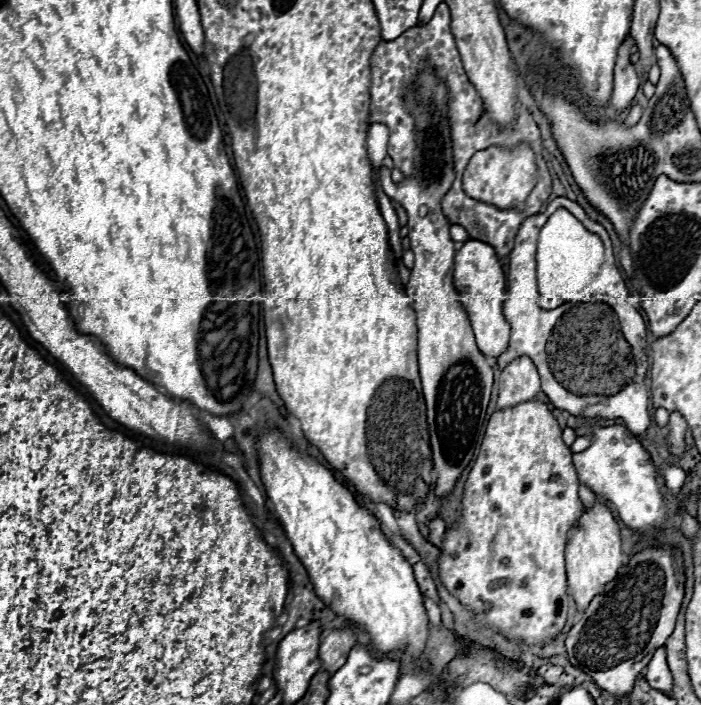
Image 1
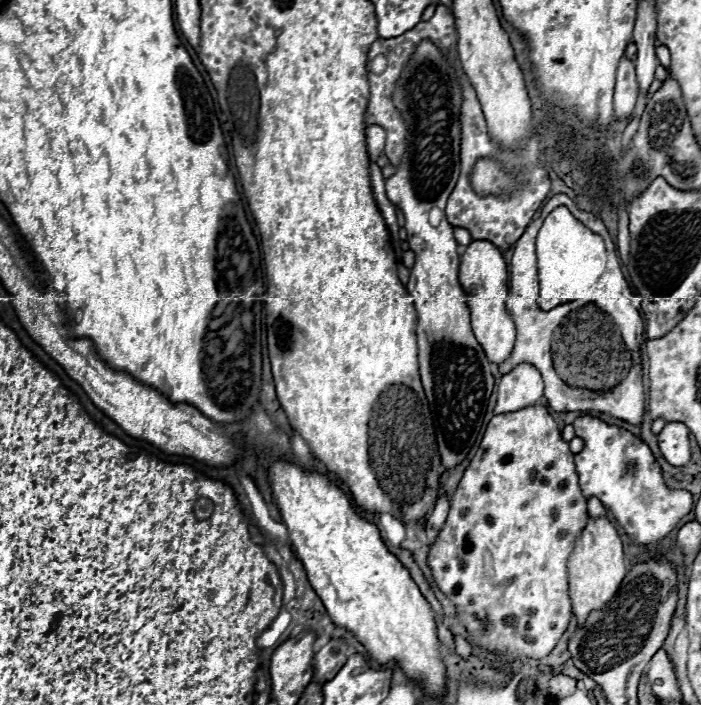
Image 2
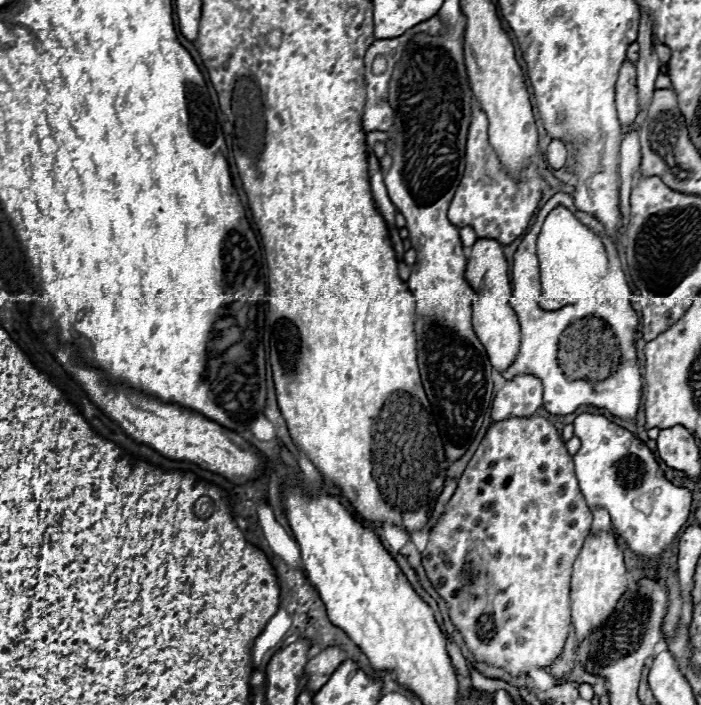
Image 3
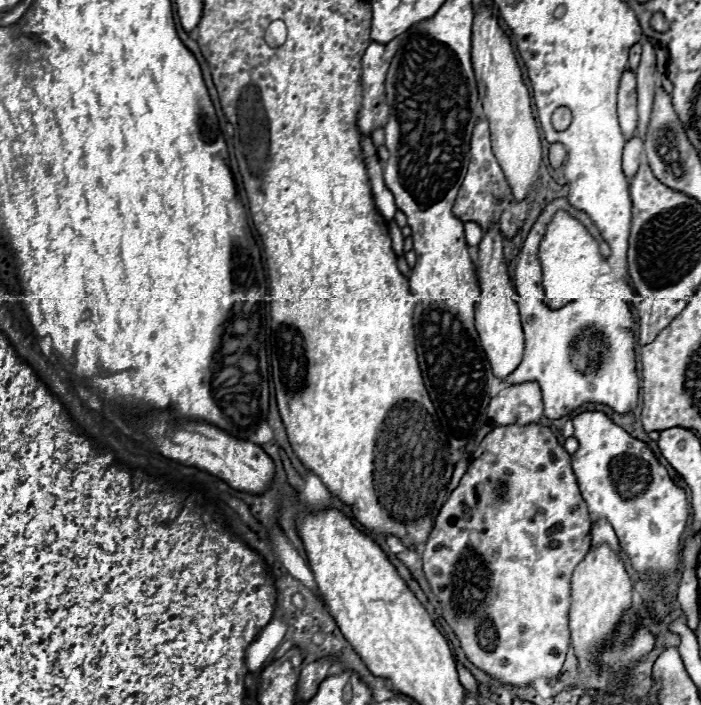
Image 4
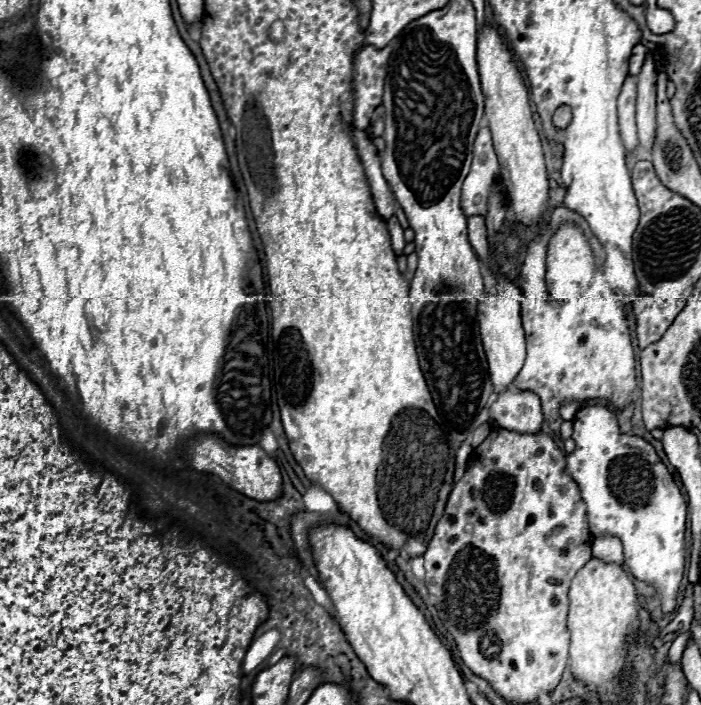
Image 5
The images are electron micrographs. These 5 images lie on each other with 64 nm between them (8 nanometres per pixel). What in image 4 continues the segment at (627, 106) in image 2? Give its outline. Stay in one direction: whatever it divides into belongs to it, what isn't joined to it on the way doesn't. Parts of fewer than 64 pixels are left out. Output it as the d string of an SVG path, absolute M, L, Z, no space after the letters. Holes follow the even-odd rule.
M626 70L620 80L618 90L618 118L620 128L626 140L634 138L636 134L636 74Z

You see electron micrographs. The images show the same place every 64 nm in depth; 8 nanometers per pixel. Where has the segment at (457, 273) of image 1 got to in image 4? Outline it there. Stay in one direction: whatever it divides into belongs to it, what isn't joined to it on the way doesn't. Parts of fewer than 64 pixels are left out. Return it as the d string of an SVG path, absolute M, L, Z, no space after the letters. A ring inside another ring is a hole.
M494 222L488 232L482 238L480 250L478 250L478 282L482 288L482 294L476 304L476 330L482 340L482 348L490 360L492 372L498 380L506 380L512 370L520 364L520 358L524 356L524 334L520 326L520 316L518 316L518 306L516 306L516 290L512 288L506 264L504 264L504 254L502 254L502 232L500 226Z

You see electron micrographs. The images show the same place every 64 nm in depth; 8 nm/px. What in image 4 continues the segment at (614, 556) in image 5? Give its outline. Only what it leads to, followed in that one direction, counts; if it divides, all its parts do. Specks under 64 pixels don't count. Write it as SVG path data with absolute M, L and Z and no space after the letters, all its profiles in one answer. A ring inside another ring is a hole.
M596 522L592 526L592 544L600 546L600 544L608 544L612 546L612 550L616 550L616 554L620 554L620 542L612 530L612 526L608 522Z

